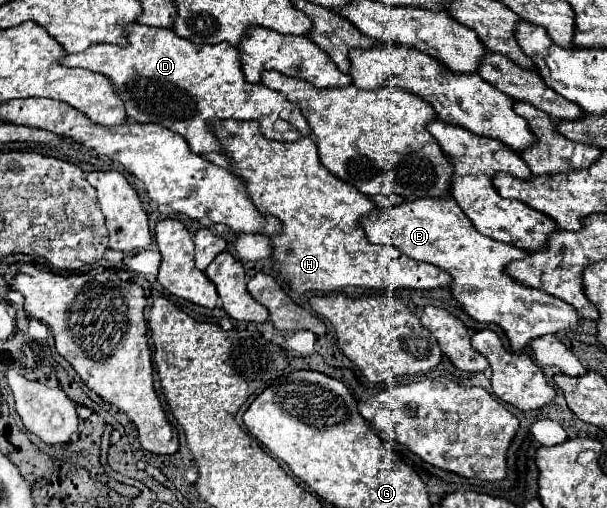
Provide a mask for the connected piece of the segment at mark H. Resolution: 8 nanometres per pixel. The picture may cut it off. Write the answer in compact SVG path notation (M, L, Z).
M215 120L209 124L213 134L217 136L223 154L233 162L233 176L241 178L247 190L247 196L255 204L261 214L275 216L281 222L281 232L271 238L273 260L279 264L283 278L289 282L291 290L303 294L309 290L317 292L335 292L345 286L359 286L371 290L399 290L399 288L445 288L449 284L447 274L431 264L415 262L409 256L403 256L401 250L393 246L375 246L367 240L363 228L359 228L359 218L377 208L365 194L357 192L355 186L335 178L317 158L315 142L305 136L295 142L279 142L267 140L259 132L259 122L235 122L233 120Z

